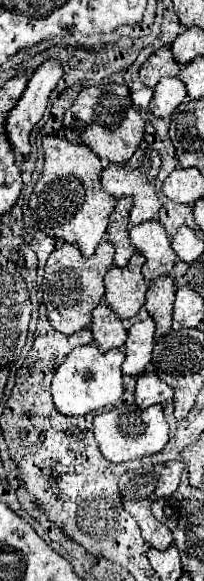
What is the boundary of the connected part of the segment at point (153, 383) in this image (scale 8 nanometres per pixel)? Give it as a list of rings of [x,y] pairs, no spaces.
[[[143,373],[143,375],[137,377],[137,387],[135,387],[137,407],[147,409],[147,407],[151,407],[155,403],[163,405],[163,403],[167,403],[171,399],[173,399],[173,389],[165,381],[157,379],[155,373]]]

